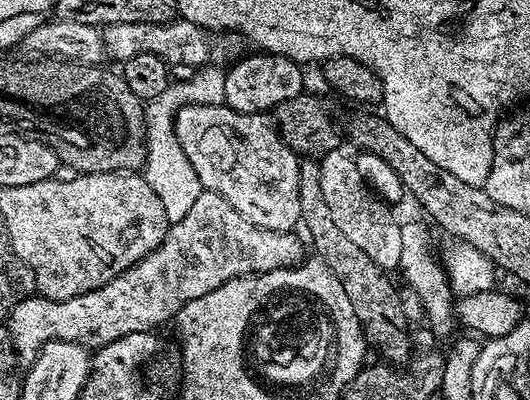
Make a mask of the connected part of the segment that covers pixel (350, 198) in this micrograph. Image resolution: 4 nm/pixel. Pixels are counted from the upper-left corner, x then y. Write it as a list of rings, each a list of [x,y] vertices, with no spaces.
[[[345,150],[327,152],[319,160],[321,177],[323,178],[323,199],[331,209],[331,218],[371,262],[386,270],[396,269],[403,251],[402,225],[393,217],[394,210],[386,201],[382,200],[359,174],[352,155],[348,156]]]

